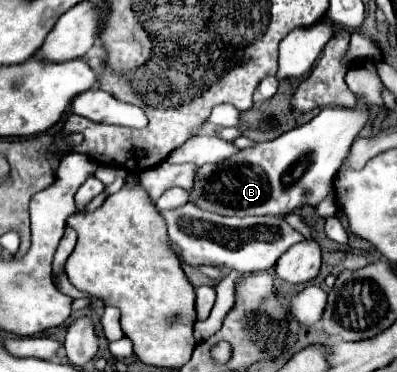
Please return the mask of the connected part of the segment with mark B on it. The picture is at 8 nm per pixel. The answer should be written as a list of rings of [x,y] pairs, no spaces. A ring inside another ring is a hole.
[[[359,102],[355,108],[323,108],[311,122],[297,126],[275,140],[243,148],[219,164],[203,164],[197,168],[195,186],[189,192],[189,198],[195,202],[195,206],[221,216],[287,216],[295,208],[315,206],[327,196],[329,188],[333,188],[339,164],[349,152],[349,146],[359,130],[365,126],[367,118],[369,108],[363,102]]]

